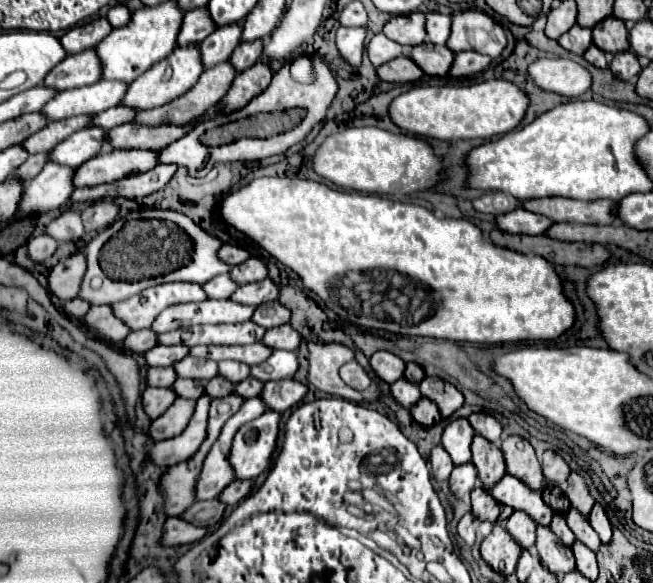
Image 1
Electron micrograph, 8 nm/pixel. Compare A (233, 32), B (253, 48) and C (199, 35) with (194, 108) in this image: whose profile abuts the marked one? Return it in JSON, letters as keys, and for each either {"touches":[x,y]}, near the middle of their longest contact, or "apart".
{"A":{"touches":[216,65]},"B":{"touches":[232,66]},"C":"apart"}

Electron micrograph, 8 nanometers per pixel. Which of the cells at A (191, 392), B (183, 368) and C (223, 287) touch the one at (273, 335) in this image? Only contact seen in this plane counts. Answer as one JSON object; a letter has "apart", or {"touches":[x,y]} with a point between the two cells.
{"A":"apart","B":"apart","C":"apart"}

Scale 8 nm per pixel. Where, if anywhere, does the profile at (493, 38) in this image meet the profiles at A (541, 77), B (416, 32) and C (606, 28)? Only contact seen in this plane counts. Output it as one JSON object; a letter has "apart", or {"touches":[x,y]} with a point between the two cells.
{"A":"apart","B":"apart","C":"apart"}

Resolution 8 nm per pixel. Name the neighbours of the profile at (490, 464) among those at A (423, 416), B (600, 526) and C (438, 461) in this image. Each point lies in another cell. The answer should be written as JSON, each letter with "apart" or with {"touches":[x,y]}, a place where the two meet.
{"A":"apart","B":"apart","C":"apart"}

